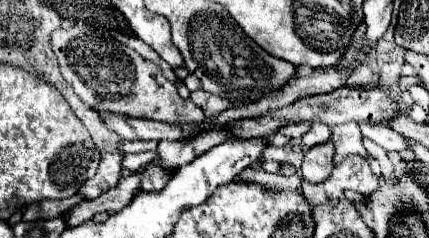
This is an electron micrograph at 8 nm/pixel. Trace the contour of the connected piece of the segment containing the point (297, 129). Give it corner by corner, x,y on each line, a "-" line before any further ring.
292,123
292,125
284,125
278,129
278,133
290,137
290,139
300,139
308,129
310,129
312,123

